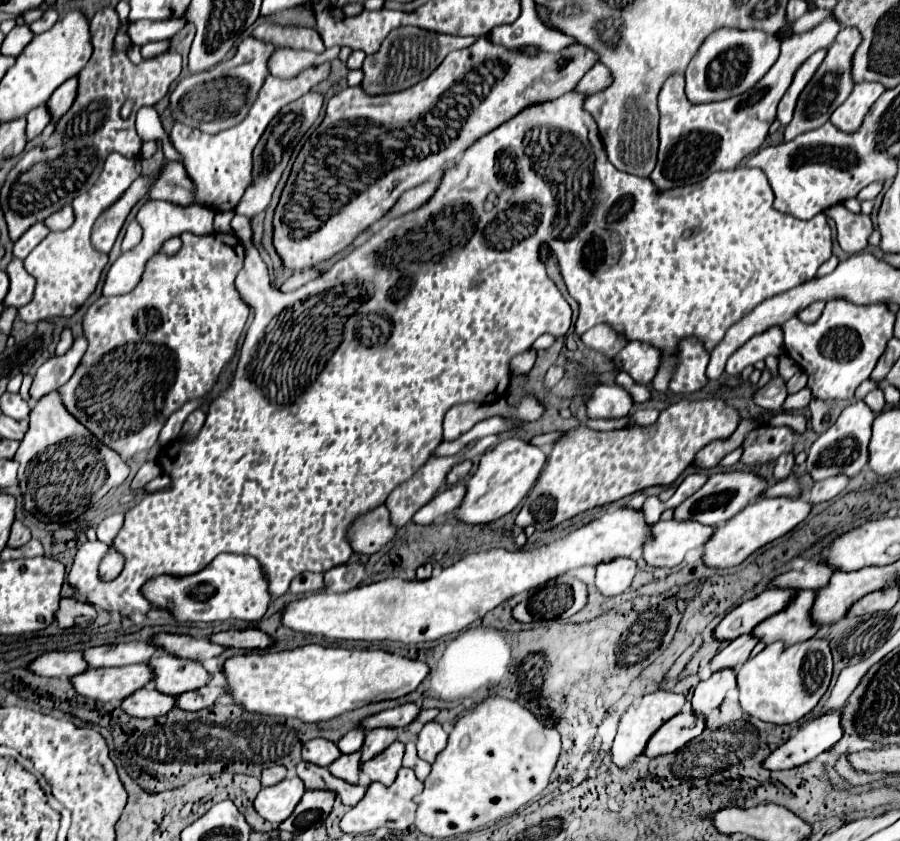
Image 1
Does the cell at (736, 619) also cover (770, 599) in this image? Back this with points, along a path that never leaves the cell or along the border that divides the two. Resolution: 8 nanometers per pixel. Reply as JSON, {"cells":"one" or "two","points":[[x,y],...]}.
{"cells":"one","points":[[736,618]]}

